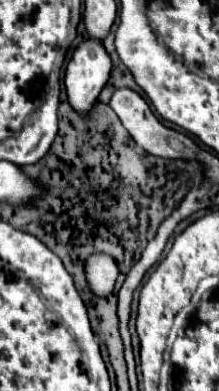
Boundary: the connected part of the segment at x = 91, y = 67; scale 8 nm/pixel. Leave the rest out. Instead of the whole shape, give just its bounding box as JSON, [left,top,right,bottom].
[66,39,112,117]

